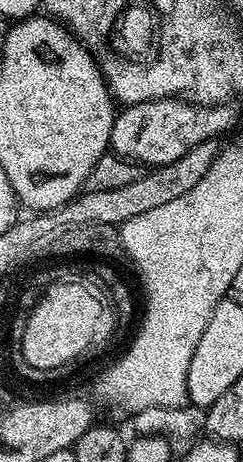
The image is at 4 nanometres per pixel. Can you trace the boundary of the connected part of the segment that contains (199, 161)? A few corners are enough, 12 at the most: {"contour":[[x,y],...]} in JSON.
{"contour":[[217,141],[107,191],[82,191],[84,223],[119,227],[187,195],[207,175]]}

